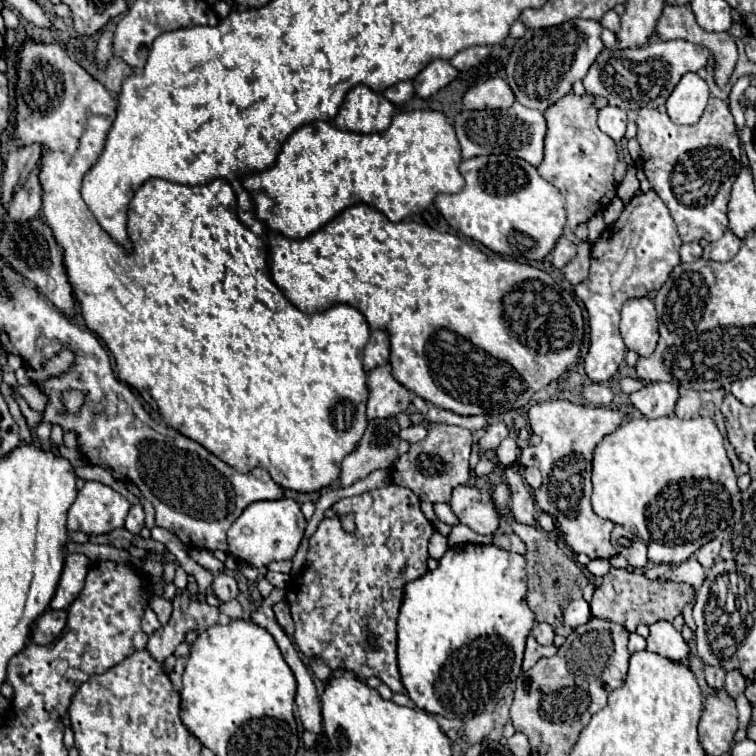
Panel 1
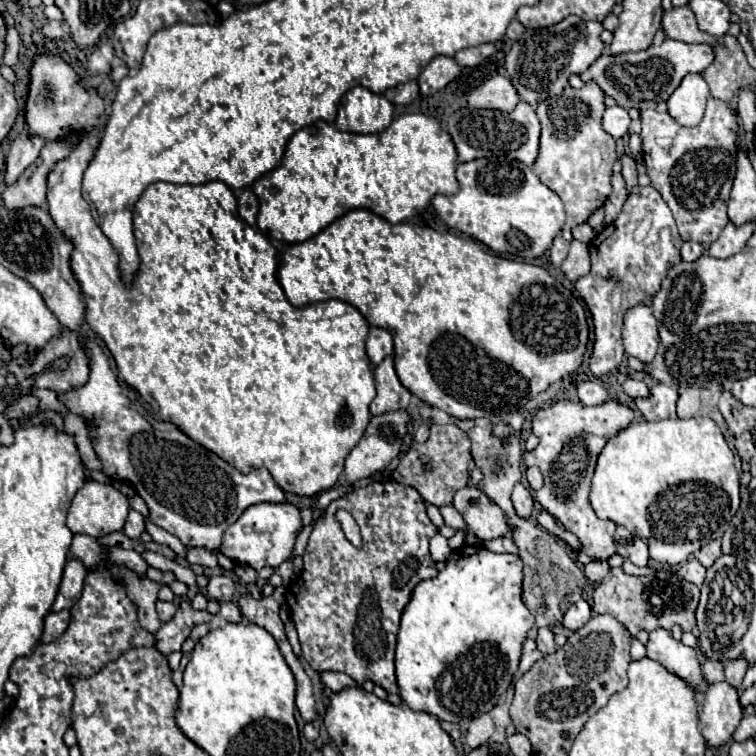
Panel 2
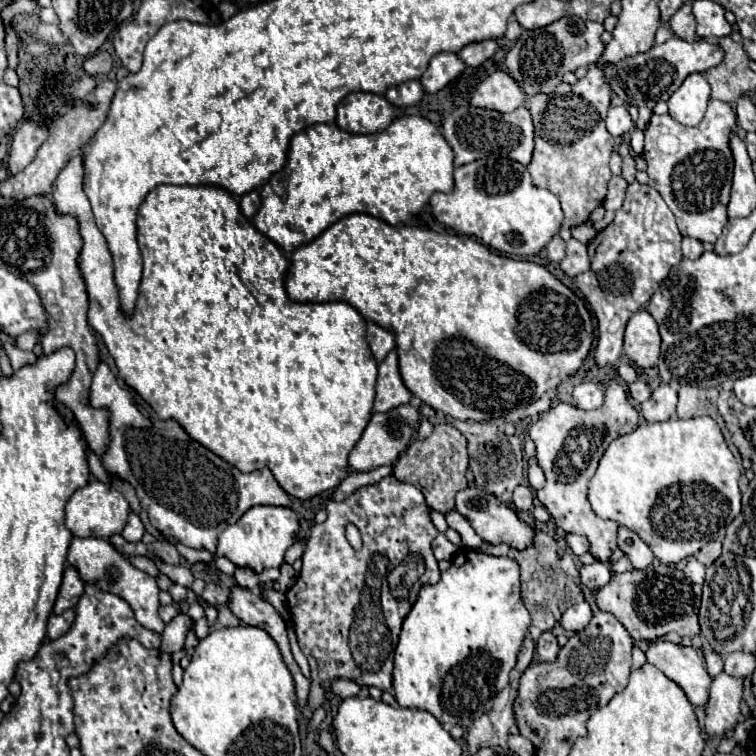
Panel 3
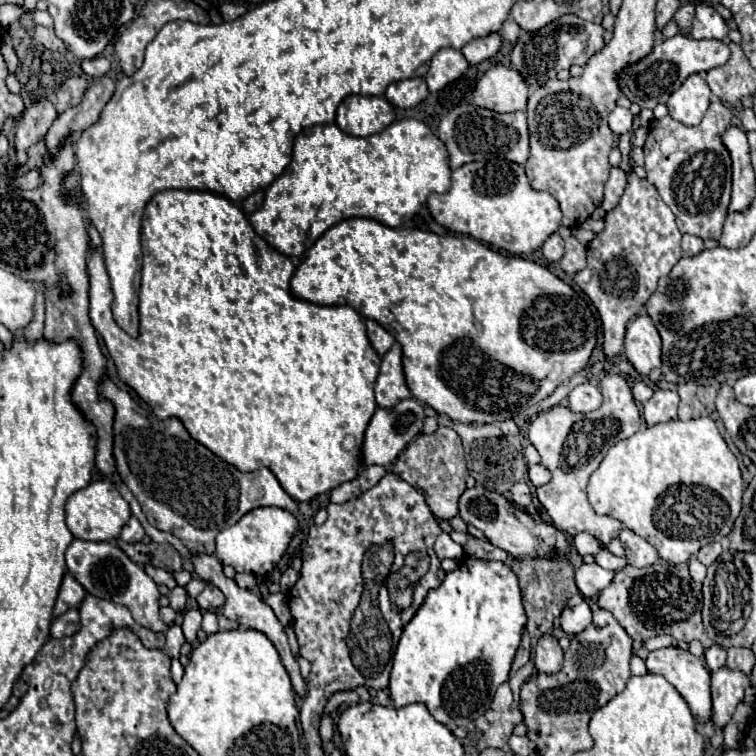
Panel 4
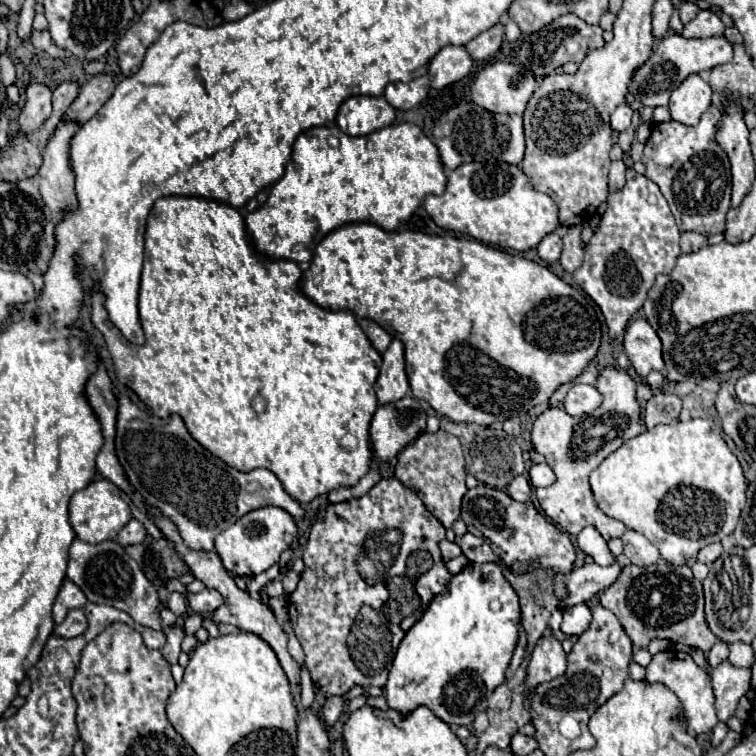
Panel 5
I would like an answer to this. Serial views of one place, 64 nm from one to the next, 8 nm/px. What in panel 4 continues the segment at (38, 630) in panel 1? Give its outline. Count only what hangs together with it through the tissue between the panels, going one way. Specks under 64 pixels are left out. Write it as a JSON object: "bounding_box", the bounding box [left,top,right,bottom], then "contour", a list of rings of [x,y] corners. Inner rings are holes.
{"bounding_box":[50,608,80,638],"contour":[[[70,608],[64,616],[52,620],[50,636],[52,638],[64,638],[64,636],[74,636],[80,630],[80,614],[76,608]]]}

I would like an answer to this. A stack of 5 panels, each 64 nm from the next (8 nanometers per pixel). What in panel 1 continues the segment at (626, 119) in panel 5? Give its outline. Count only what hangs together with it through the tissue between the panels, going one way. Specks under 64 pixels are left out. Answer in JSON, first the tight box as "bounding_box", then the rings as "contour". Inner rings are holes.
{"bounding_box":[598,106,626,140],"contour":[[[606,106],[600,110],[600,116],[598,116],[598,126],[602,132],[606,132],[612,140],[622,140],[624,134],[626,134],[626,112],[618,106]]]}

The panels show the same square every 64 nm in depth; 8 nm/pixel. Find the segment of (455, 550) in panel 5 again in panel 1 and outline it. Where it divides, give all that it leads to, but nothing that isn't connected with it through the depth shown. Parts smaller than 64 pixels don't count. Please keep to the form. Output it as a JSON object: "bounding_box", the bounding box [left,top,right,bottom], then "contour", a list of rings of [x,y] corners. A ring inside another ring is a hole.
{"bounding_box":[428,532,448,560],"contour":[[[434,532],[432,538],[430,538],[430,546],[428,546],[428,552],[430,552],[430,558],[436,558],[440,560],[444,556],[444,552],[448,550],[448,540],[446,536],[442,536],[440,532]]]}

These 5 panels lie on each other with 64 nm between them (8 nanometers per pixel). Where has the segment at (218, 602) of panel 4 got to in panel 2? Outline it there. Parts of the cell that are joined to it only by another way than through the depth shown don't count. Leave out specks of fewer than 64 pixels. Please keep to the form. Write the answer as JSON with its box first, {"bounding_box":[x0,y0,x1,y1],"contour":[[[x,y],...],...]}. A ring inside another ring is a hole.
{"bounding_box":[206,576,236,602],"contour":[[[228,576],[210,578],[210,582],[206,586],[206,596],[216,602],[230,602],[234,598],[234,592],[236,592],[234,582]]]}

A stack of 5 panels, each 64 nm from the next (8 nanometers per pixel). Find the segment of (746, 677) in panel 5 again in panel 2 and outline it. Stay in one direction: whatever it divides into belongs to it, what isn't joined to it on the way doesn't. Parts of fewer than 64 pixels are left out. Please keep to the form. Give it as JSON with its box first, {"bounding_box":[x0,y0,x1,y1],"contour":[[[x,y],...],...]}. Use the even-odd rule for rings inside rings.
{"bounding_box":[700,680,742,748],"contour":[[[726,680],[710,684],[700,712],[700,732],[710,748],[720,748],[732,740],[732,732],[742,720],[738,692]]]}

